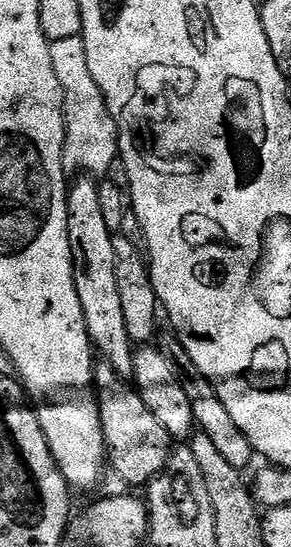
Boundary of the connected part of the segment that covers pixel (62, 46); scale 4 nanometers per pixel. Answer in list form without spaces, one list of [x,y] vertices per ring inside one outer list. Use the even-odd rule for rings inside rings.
[[[82,37],[57,40],[51,43],[53,72],[61,80],[63,89],[63,115],[67,121],[67,135],[63,145],[63,165],[68,171],[90,172],[95,176],[106,175],[109,164],[120,157],[117,124],[105,104],[101,88],[89,70]]]

